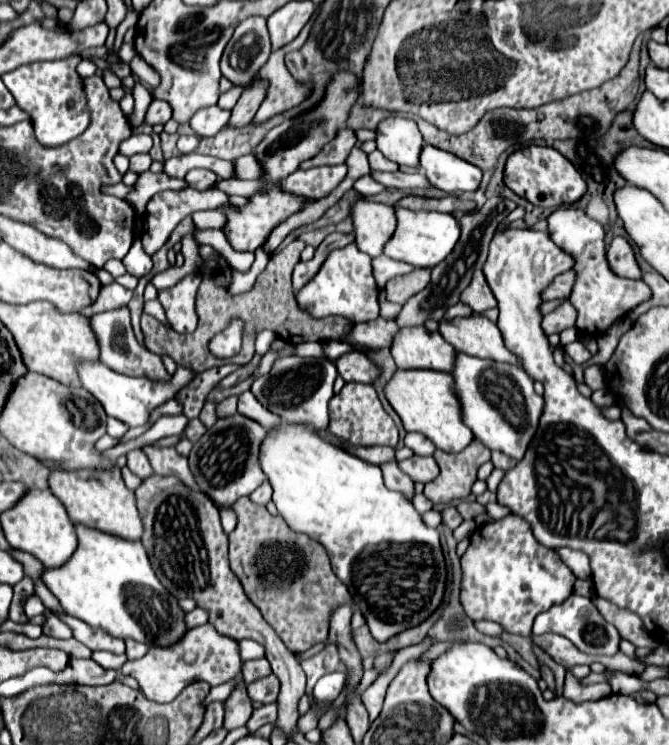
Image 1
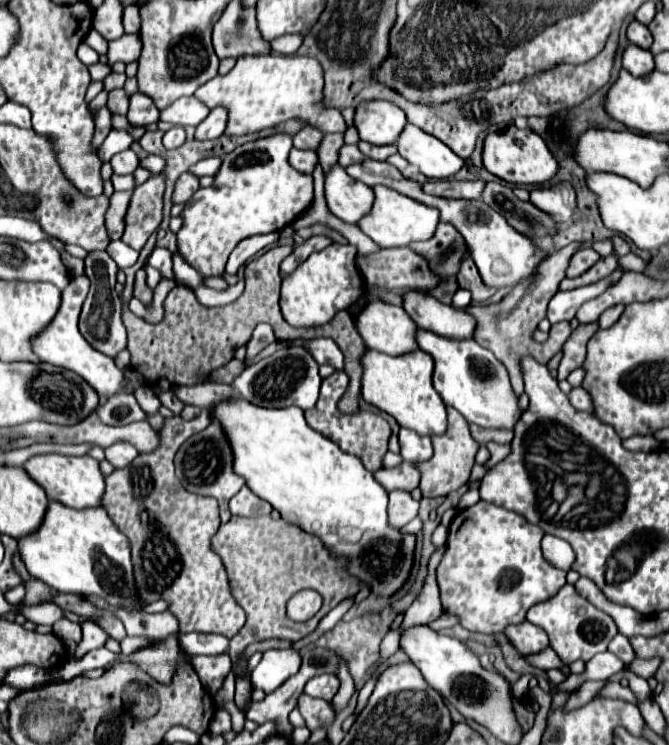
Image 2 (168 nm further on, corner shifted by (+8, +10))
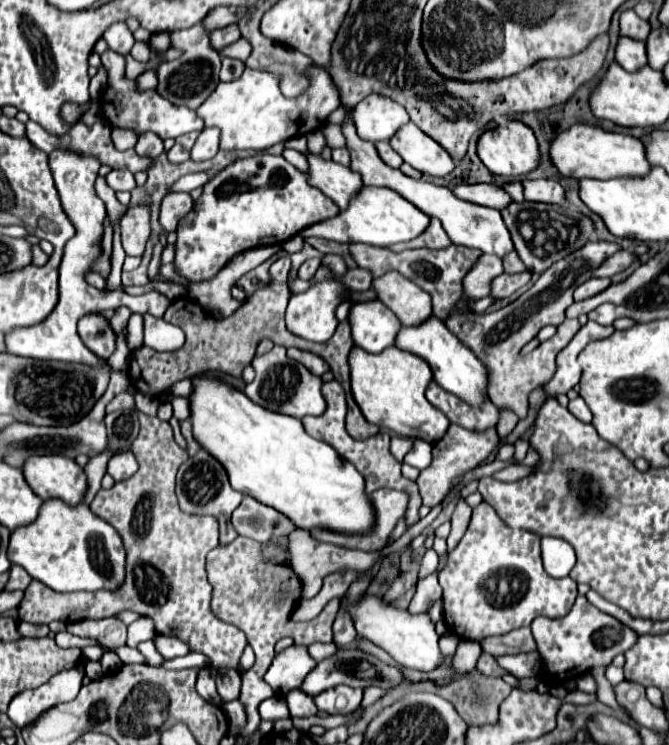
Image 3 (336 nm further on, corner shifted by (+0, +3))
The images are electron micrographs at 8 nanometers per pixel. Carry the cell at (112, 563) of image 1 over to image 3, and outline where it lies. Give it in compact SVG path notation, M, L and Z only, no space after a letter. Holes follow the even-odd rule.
M57 499L43 501L37 521L11 533L9 561L21 565L33 579L45 583L55 591L99 591L99 589L115 591L125 579L125 549L119 533L101 517L93 515L89 505L85 503L65 505L65 501Z

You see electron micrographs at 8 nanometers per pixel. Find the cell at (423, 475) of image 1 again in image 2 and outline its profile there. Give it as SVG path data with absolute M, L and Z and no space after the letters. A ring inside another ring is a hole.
M403 462L395 468L381 468L375 472L377 482L385 488L385 490L395 490L395 488L403 488L403 490L413 490L417 488L419 482L419 468L413 462Z

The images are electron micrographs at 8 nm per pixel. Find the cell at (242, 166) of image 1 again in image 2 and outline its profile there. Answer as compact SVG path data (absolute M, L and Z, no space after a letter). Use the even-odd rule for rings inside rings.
M211 156L211 158L203 158L201 162L197 162L193 168L189 168L189 172L193 172L195 176L215 176L217 170L221 166L221 158L219 156Z

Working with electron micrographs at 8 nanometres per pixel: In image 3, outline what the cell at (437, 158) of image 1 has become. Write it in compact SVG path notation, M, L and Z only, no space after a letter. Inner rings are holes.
M413 123L403 125L395 133L395 137L391 137L389 143L405 163L409 163L421 173L445 177L455 169L455 163L449 157L449 153Z

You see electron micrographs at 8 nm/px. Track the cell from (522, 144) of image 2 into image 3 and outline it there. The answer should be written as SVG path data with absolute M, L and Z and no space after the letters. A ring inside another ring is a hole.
M507 121L507 125L497 125L495 129L485 131L477 139L477 155L491 173L503 175L503 177L521 177L533 171L539 163L537 139L533 131L521 121Z

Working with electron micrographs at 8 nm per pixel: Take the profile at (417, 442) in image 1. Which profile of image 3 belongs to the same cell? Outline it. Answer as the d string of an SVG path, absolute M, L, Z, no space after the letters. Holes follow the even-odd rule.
M415 439L413 449L405 455L405 463L417 469L425 469L431 463L431 443L423 439Z

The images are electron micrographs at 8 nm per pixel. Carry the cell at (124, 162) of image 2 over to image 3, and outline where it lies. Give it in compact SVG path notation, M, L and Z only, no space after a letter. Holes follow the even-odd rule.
M111 171L107 177L105 177L107 185L113 189L113 191L131 191L135 189L135 177L131 171Z

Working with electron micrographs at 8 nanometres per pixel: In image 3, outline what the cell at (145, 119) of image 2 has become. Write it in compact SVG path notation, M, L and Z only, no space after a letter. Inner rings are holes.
M145 133L139 137L139 141L135 143L135 153L141 155L141 157L159 157L163 153L163 141L161 137L157 137L155 133Z

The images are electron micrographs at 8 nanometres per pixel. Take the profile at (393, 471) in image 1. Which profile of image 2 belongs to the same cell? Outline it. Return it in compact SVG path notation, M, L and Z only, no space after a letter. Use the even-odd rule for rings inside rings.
M393 490L389 494L389 522L397 528L405 526L417 516L419 502L411 496L409 490Z

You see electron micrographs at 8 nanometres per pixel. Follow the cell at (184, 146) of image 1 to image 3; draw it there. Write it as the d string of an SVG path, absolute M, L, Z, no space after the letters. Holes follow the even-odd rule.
M173 145L173 147L167 151L167 159L169 159L171 163L183 163L183 161L189 159L189 151L187 151L185 147L181 147L181 145Z

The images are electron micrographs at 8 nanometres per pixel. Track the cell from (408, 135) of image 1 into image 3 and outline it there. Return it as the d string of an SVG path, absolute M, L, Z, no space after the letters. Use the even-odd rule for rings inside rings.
M371 93L353 107L353 123L361 139L377 143L389 141L401 125L409 123L409 115L393 99Z

